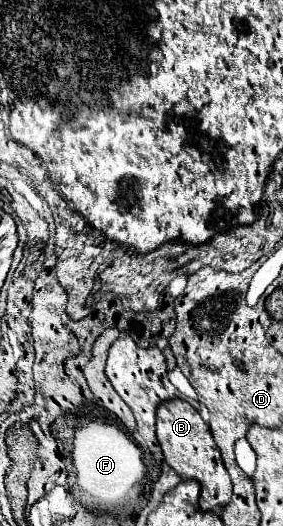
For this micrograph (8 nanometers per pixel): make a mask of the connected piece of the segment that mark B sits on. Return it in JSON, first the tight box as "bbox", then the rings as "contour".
{"bbox":[156,400,232,510],"contour":[[[168,400],[158,406],[156,412],[156,438],[160,442],[164,460],[184,478],[198,480],[202,486],[200,492],[200,508],[202,510],[218,510],[230,502],[232,482],[224,468],[220,450],[212,440],[212,432],[208,424],[202,420],[198,410],[194,410],[186,400]]]}

